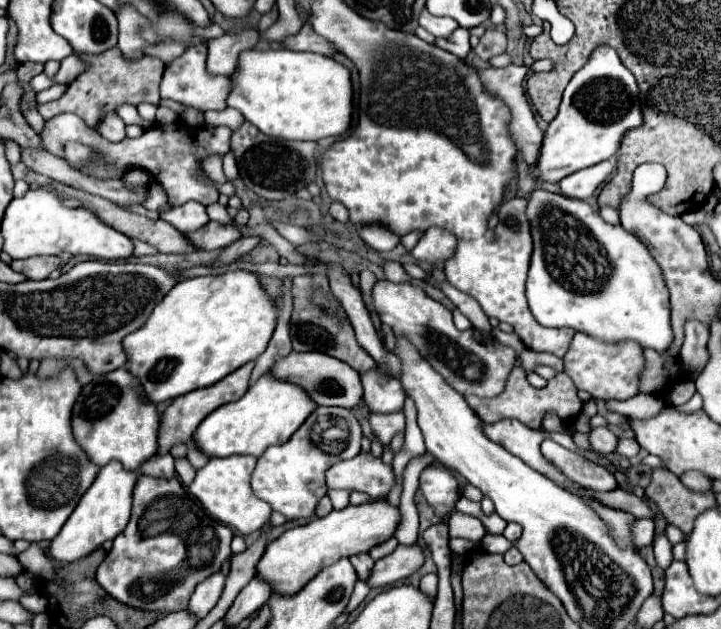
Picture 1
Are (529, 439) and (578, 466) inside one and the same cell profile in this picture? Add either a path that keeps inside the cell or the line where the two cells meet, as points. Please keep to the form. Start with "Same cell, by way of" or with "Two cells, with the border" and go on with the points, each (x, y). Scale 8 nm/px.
Two cells, with the border (547, 439), (540, 447), (542, 455), (555, 468), (558, 468), (559, 472), (563, 473), (563, 476), (566, 476), (571, 482), (581, 485), (581, 488)

